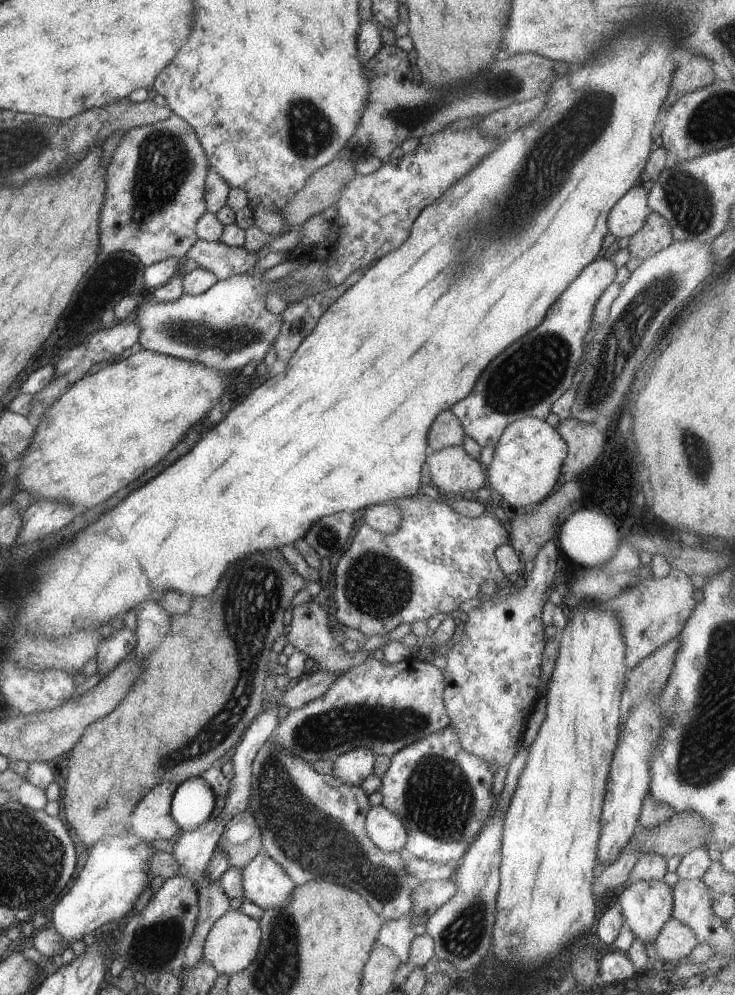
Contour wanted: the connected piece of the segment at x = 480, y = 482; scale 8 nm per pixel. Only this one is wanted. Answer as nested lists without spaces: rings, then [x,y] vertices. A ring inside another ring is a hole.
[[[450,446],[435,451],[425,462],[440,493],[460,497],[464,492],[476,493],[487,485],[485,466],[463,447]]]

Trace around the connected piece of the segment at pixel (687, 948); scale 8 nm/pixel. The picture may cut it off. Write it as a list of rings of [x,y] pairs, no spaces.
[[[672,918],[664,924],[653,944],[661,960],[661,969],[686,961],[688,954],[699,946],[696,934],[688,926]]]

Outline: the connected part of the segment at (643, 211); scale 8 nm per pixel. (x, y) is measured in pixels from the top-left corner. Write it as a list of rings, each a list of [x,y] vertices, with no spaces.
[[[637,184],[610,210],[607,226],[617,239],[632,237],[642,229],[652,213],[648,207],[648,194],[649,190]]]

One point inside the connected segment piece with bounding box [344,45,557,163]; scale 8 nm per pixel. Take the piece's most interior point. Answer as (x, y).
(399, 106)

